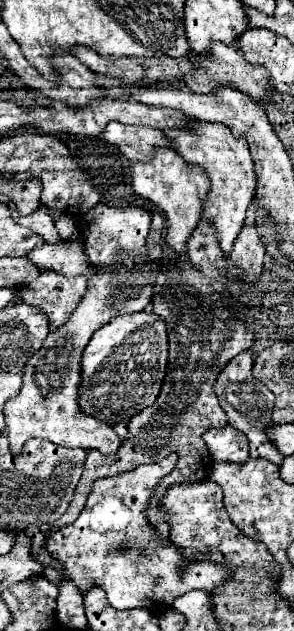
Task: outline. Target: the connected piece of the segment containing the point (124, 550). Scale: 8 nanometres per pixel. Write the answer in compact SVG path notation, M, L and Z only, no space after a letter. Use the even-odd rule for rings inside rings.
M172 453L166 459L158 461L158 463L150 463L150 465L140 465L134 471L128 473L120 473L116 477L106 477L106 479L98 479L94 483L94 489L88 497L88 503L84 507L84 511L80 513L78 521L74 521L68 527L58 529L56 533L52 533L46 543L44 549L58 561L62 563L62 571L58 571L54 565L42 565L44 567L44 577L48 577L48 581L52 581L54 585L60 585L62 581L72 581L80 593L86 593L92 587L102 587L108 595L108 601L114 609L134 609L134 607L146 607L152 613L156 611L158 615L164 613L164 609L172 607L172 601L178 595L184 595L186 591L214 591L220 583L224 583L228 579L228 569L224 569L224 565L220 563L212 563L212 561L200 561L200 563L190 563L188 569L180 571L178 565L182 561L178 549L174 549L174 545L170 545L170 539L162 539L156 533L152 533L148 519L146 519L146 501L148 497L154 493L154 487L158 485L158 481L162 477L166 477L174 467L176 467L178 455Z

